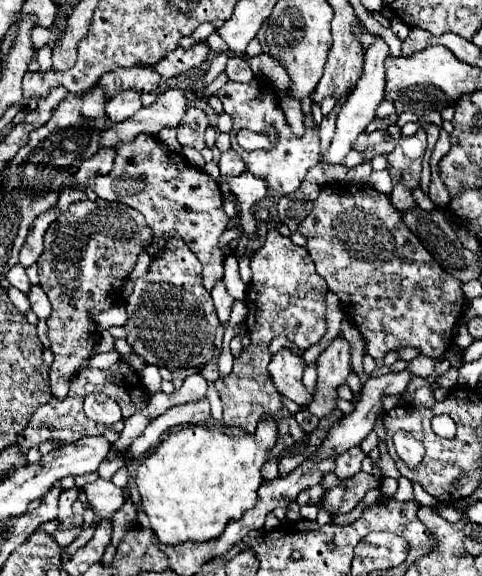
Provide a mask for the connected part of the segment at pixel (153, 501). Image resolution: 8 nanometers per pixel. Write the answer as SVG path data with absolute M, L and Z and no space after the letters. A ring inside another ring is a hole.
M272 419L262 421L256 433L204 425L188 425L176 433L170 433L158 445L158 449L140 463L136 473L136 487L140 493L140 501L158 541L164 545L178 545L184 541L204 543L218 539L218 535L222 535L222 531L230 521L240 519L246 509L254 507L256 491L262 483L260 469L266 463L268 449L274 447L276 439L278 429L274 427Z

